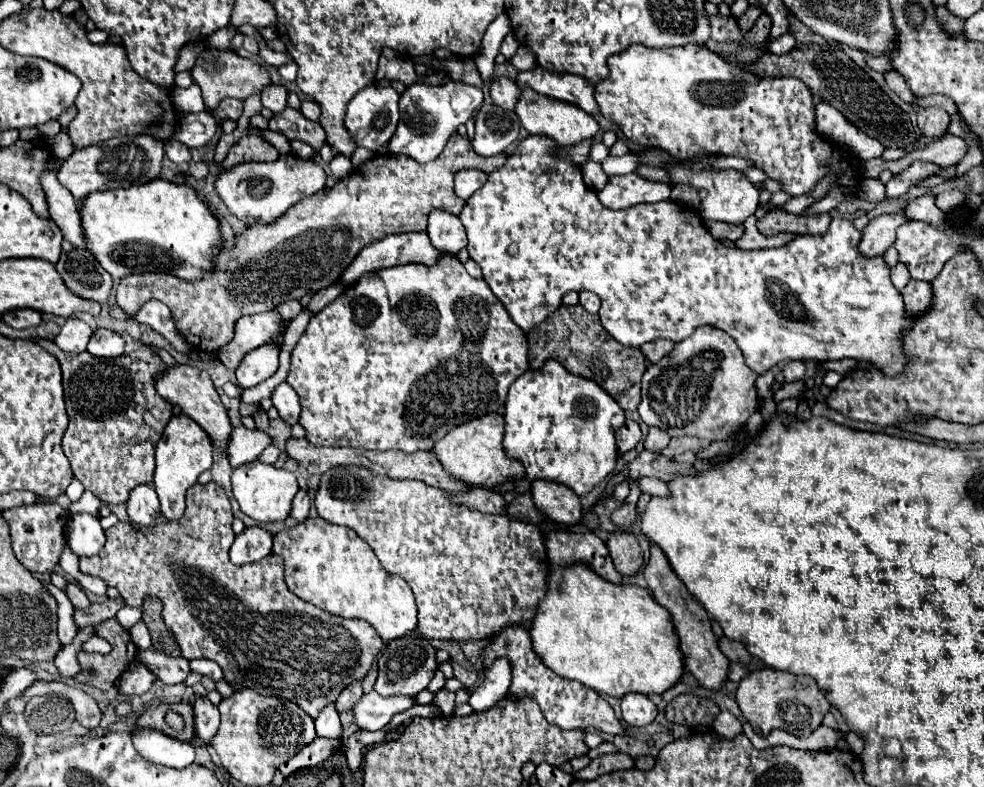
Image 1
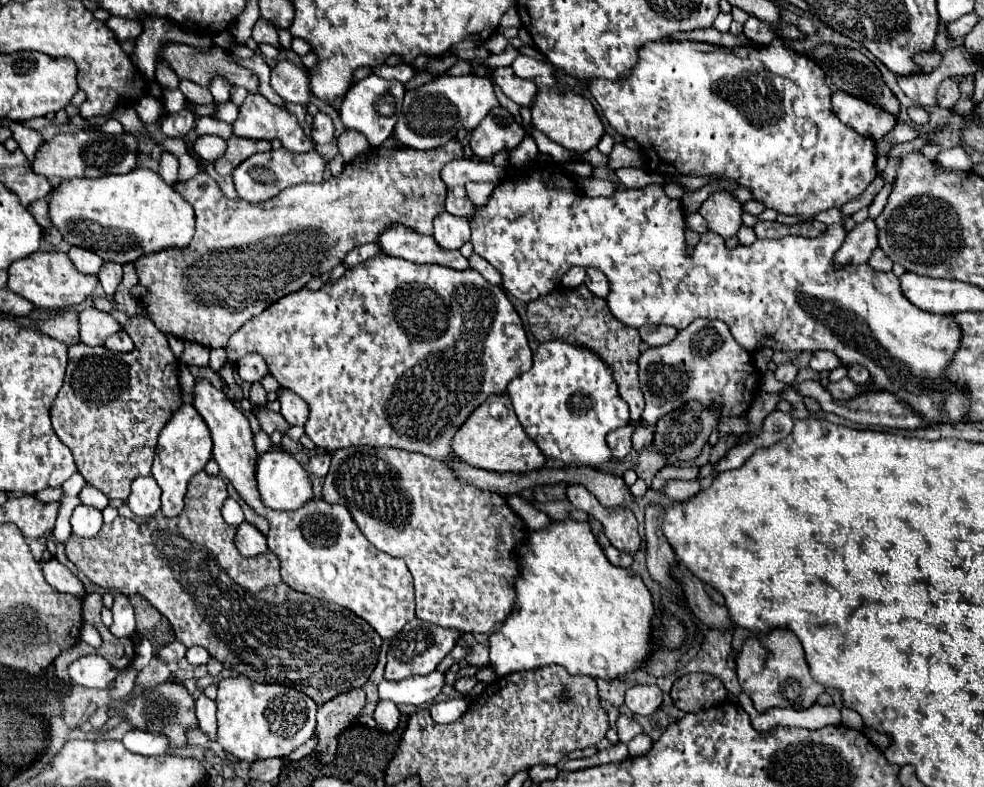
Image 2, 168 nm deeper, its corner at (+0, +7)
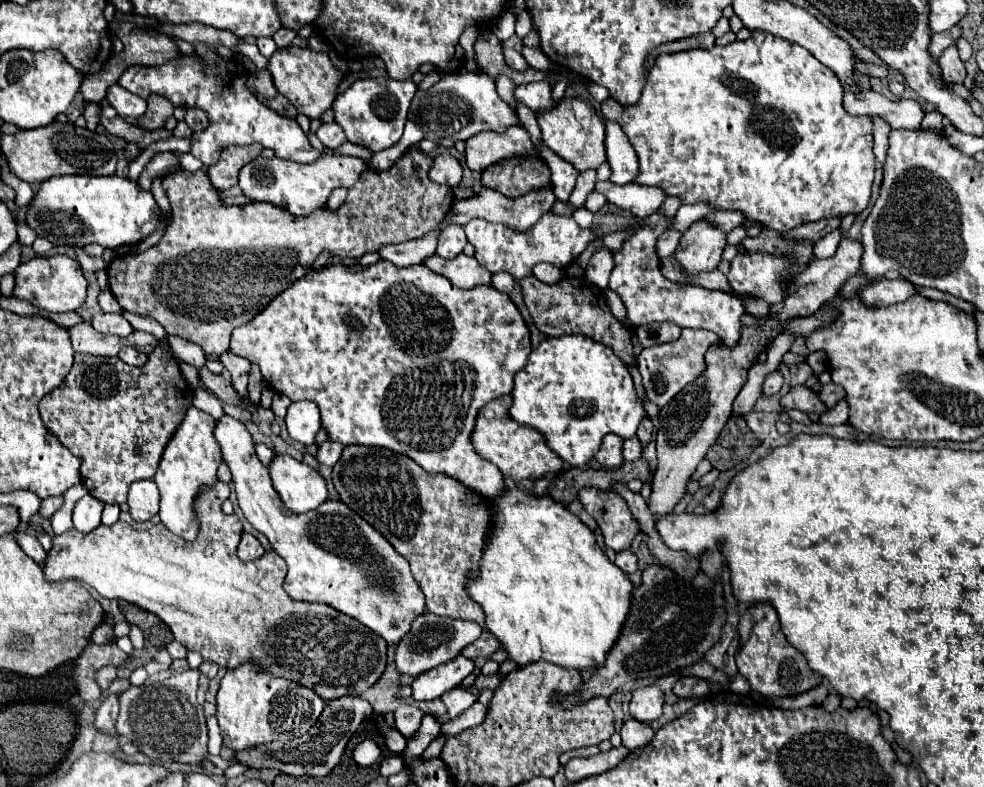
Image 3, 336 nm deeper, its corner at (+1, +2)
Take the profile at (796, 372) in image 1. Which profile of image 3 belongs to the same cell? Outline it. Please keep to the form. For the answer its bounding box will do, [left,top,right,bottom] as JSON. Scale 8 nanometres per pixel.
[764,371,784,395]

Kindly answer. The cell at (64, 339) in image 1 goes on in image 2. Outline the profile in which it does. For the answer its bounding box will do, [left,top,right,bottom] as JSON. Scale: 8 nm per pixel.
[79,308,121,346]

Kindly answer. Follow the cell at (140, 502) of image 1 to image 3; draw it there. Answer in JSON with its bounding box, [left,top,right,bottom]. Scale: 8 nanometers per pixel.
[128,481,158,521]

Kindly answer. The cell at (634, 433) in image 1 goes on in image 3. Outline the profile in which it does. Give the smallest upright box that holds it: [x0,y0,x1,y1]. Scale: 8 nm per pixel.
[596,435,624,467]

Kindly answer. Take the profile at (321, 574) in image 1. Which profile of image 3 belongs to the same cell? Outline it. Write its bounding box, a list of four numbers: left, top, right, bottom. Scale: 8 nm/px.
[214,415,424,643]

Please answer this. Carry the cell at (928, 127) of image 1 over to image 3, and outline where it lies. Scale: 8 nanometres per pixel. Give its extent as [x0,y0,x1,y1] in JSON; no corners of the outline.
[938,45,966,85]

